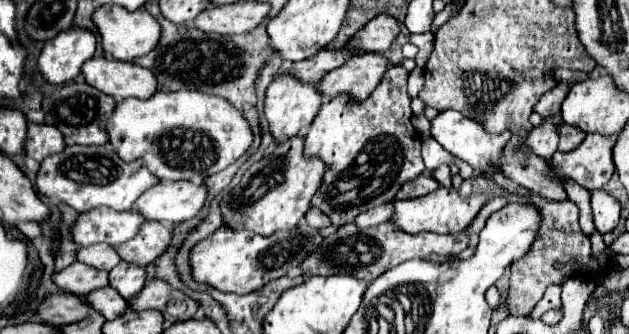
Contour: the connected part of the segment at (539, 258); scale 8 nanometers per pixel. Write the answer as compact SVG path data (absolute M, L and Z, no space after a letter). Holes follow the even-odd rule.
M480 171L478 175L488 177L492 183L496 183L504 193L516 195L516 197L524 197L526 203L534 205L542 217L540 221L540 229L538 235L534 239L534 243L530 245L528 253L524 257L520 257L518 261L512 263L512 275L510 275L510 293L508 293L508 307L512 315L524 315L530 313L532 307L542 299L544 291L548 285L552 283L564 283L568 277L572 275L594 275L596 273L596 263L592 261L592 253L590 253L590 239L584 237L580 225L578 225L578 207L576 203L572 203L570 199L564 201L552 201L546 199L518 183L514 183L512 179L504 177L500 171ZM560 261L564 263L564 269L558 271L554 269L554 263Z

